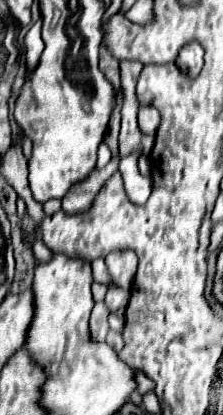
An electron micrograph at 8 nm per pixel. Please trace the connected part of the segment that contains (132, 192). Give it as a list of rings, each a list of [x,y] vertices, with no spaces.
[[[127,155],[119,163],[119,171],[125,181],[125,191],[135,205],[145,205],[151,195],[151,179],[143,177],[137,169],[137,155]]]

